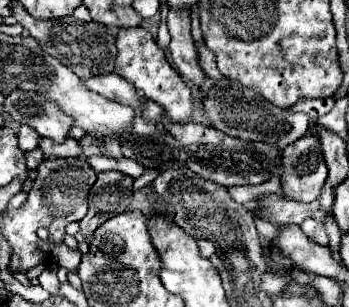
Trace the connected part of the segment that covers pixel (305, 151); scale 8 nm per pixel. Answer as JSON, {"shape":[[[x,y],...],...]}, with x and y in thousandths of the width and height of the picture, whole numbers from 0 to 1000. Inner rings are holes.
{"shape":[[[880,430],[811,489],[799,573],[817,638],[857,658],[908,651],[937,586],[937,547],[920,508],[920,463],[903,436]]]}

